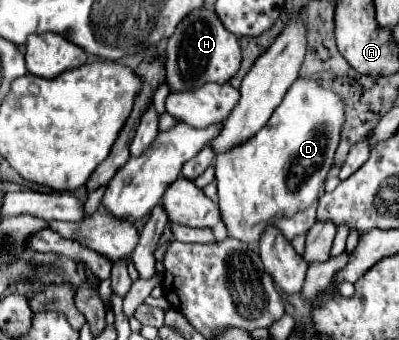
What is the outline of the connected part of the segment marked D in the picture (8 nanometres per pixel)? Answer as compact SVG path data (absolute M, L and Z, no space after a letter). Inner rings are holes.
M297 78L283 96L281 104L271 114L269 122L253 138L249 138L249 142L229 154L219 154L215 158L219 210L229 238L237 238L251 248L257 248L261 234L269 226L277 228L287 242L293 242L297 236L309 232L309 228L317 222L317 202L325 192L323 182L333 164L333 154L339 144L343 120L343 102L337 98L335 92L319 88L313 80Z

